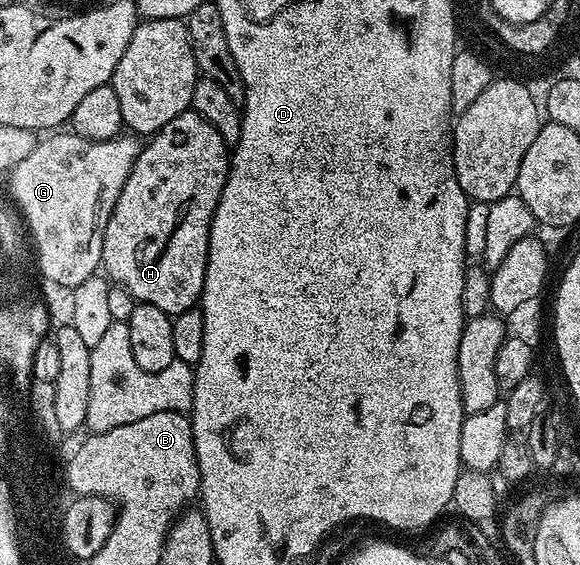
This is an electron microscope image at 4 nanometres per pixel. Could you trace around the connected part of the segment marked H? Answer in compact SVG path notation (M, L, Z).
M192 109L172 117L168 125L149 136L124 181L124 189L120 189L116 209L112 209L104 229L101 270L106 271L111 284L122 287L135 301L156 305L156 309L171 317L199 306L208 265L210 226L230 172L230 157L220 133Z

